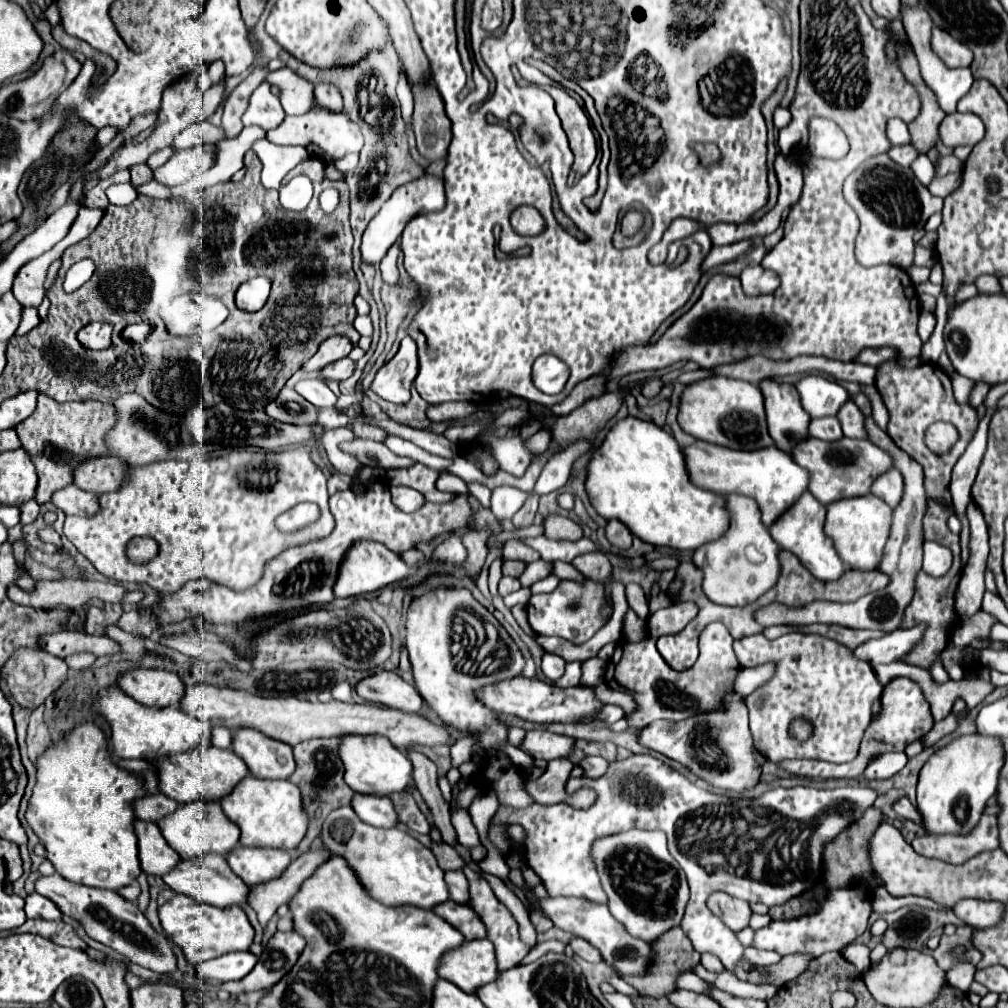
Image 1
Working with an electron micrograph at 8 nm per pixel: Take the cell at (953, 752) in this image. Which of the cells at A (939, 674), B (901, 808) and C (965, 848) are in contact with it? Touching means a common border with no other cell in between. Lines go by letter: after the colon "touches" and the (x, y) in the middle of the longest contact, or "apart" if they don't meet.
A: apart
B: touches (920, 814)
C: touches (956, 833)

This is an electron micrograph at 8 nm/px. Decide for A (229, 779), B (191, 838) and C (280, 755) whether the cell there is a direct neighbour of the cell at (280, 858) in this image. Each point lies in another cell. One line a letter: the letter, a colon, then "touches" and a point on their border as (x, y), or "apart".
A: apart
B: touches (232, 850)
C: apart

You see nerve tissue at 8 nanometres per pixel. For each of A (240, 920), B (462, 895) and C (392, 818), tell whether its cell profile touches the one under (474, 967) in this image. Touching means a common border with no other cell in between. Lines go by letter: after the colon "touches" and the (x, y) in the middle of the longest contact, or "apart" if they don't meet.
A: apart
B: apart
C: apart

